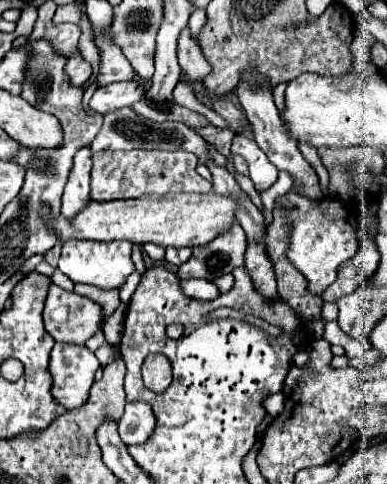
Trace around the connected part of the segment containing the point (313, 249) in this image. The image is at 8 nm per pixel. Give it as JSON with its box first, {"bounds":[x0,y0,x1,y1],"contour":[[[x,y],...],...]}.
{"bounds":[277,193,359,295],"contour":[[[287,193],[277,201],[289,209],[287,217],[291,219],[291,247],[287,257],[307,277],[309,289],[321,295],[337,279],[337,271],[343,261],[349,261],[359,251],[359,229],[349,221],[348,215],[348,210],[354,205],[331,197],[313,201],[293,193]]]}

